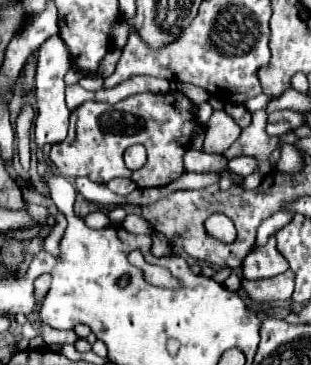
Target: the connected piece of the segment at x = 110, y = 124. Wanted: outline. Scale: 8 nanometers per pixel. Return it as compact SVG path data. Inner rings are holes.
M139 93L115 105L87 101L81 107L77 107L75 113L77 113L75 139L73 141L65 139L63 143L57 143L55 147L51 147L51 163L57 167L59 175L69 177L69 179L89 177L95 183L109 183L113 177L129 177L137 183L139 189L151 189L151 187L163 187L175 181L183 173L183 153L189 149L193 131L197 127L193 103L185 95L181 93ZM135 143L141 143L147 149L147 163L145 163L145 169L129 171L123 163L123 151Z

